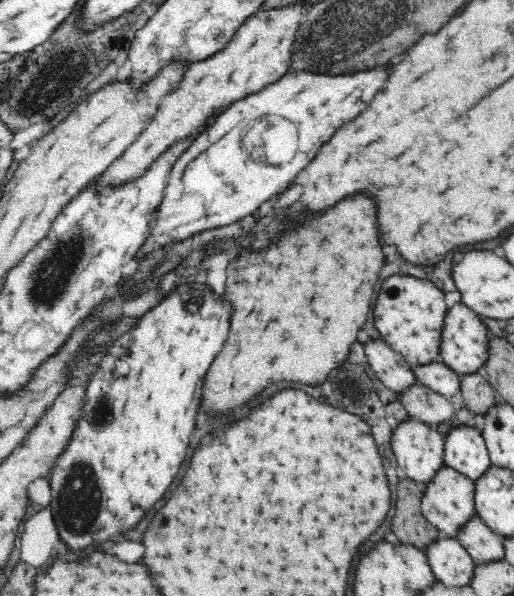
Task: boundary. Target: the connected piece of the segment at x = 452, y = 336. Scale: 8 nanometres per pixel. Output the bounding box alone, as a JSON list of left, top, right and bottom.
[440,302,488,375]

